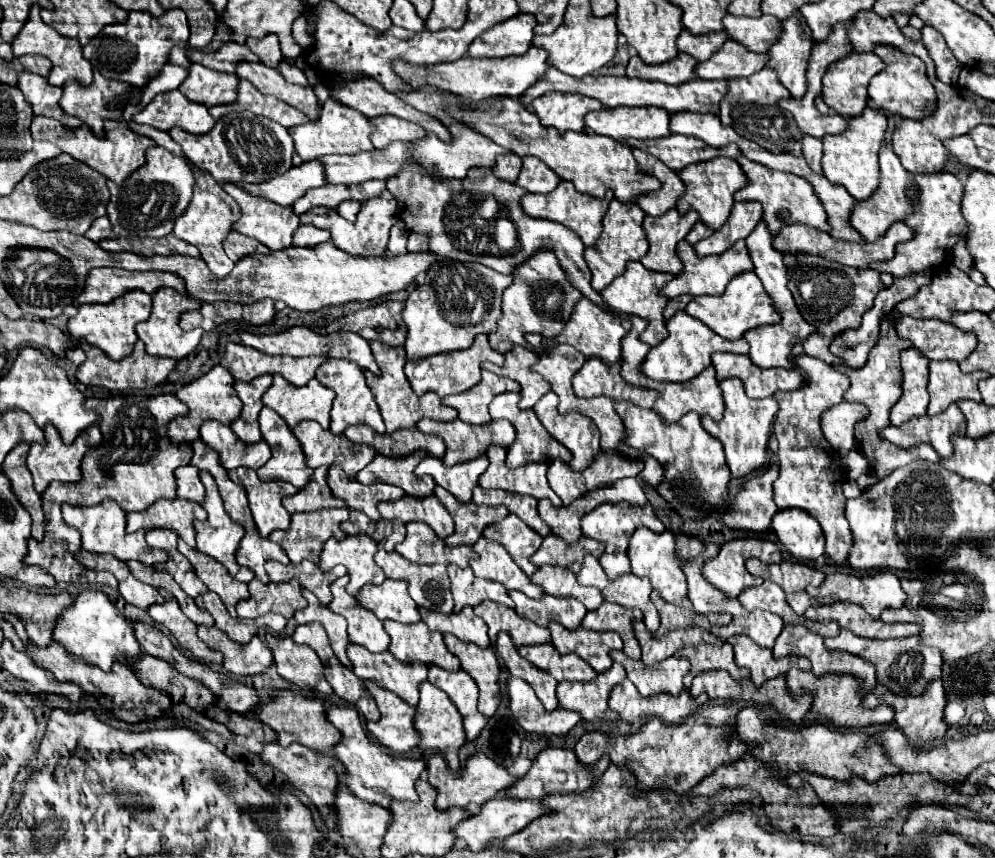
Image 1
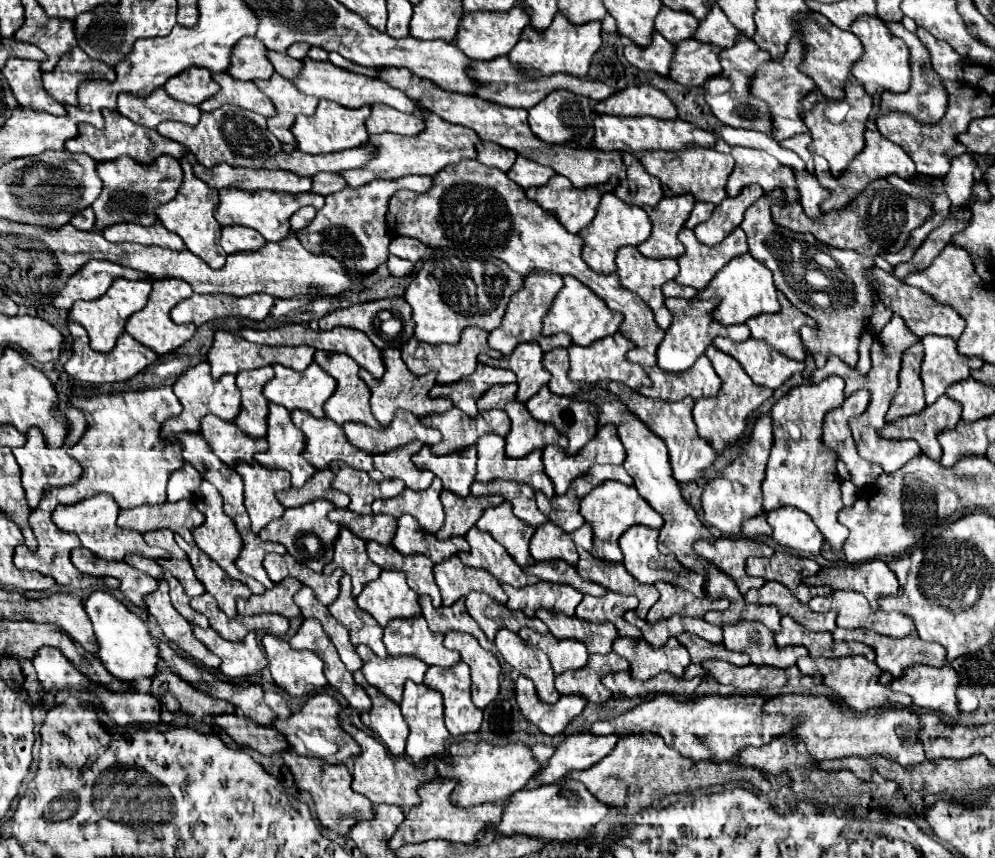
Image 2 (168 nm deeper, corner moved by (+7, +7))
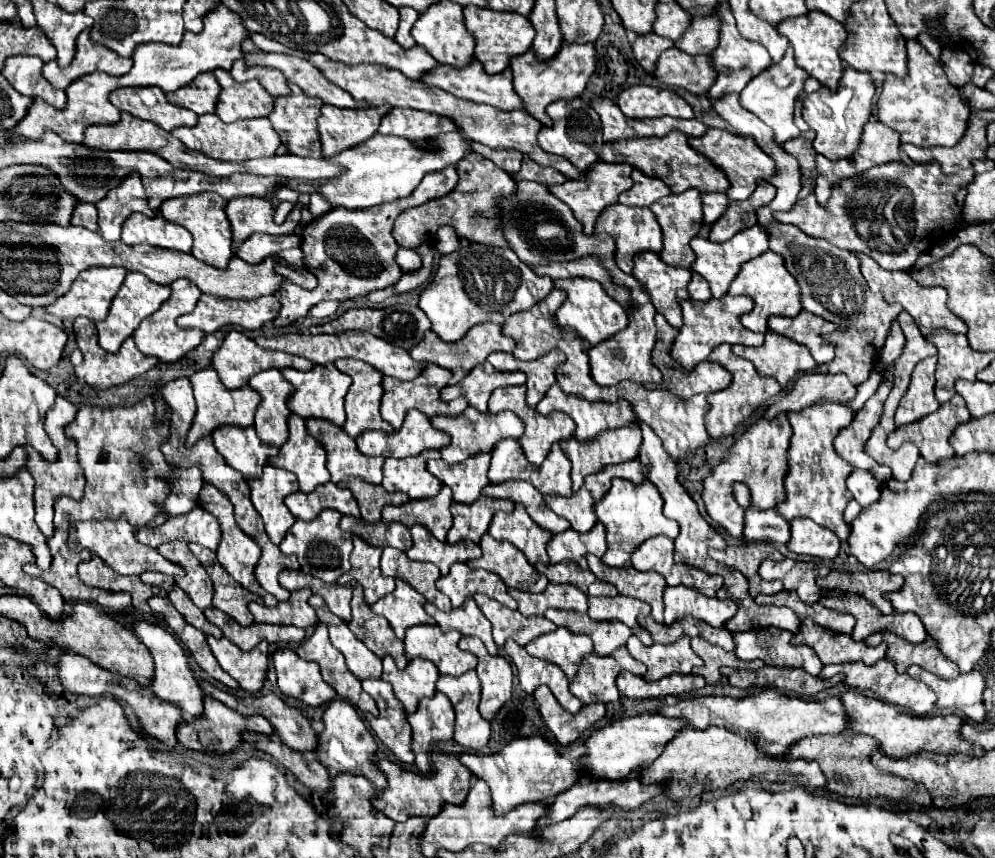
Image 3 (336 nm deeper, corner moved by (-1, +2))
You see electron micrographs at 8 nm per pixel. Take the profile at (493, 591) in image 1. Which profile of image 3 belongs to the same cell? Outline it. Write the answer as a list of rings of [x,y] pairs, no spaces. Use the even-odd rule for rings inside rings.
[[[456,564],[446,576],[440,576],[436,580],[436,586],[450,598],[452,608],[460,608],[462,602],[474,594],[484,594],[498,600],[506,608],[516,610],[516,600],[510,598],[508,588],[500,580],[500,576],[488,570],[470,570],[468,564]]]

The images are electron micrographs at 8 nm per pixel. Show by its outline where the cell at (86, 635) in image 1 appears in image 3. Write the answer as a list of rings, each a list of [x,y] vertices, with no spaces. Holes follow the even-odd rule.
[[[136,622],[134,634],[138,636],[140,642],[146,644],[146,648],[150,650],[150,654],[156,662],[154,680],[148,684],[148,690],[152,690],[158,698],[176,704],[188,722],[194,722],[196,718],[200,718],[200,714],[204,714],[204,692],[200,688],[200,682],[194,676],[194,670],[188,662],[188,656],[186,656],[182,644],[168,630],[160,628],[160,626],[152,626],[148,622]]]

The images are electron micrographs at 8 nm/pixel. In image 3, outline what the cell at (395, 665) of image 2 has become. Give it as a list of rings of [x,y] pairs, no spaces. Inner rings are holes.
[[[390,656],[384,658],[384,674],[382,678],[394,686],[396,698],[404,704],[408,714],[416,712],[420,698],[432,698],[436,694],[436,680],[440,672],[438,668],[424,658],[414,658],[406,666],[406,670],[398,670]]]

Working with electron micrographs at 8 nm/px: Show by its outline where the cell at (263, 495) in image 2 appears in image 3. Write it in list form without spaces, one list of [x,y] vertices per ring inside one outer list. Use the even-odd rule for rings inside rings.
[[[264,466],[262,478],[248,482],[252,490],[252,504],[258,514],[264,518],[266,534],[274,544],[280,544],[286,530],[296,522],[292,512],[284,506],[284,498],[292,492],[298,492],[296,476],[288,470],[276,466]]]

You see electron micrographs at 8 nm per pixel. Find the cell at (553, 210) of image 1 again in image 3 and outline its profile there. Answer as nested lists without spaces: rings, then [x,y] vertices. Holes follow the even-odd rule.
[[[598,160],[596,166],[592,170],[586,172],[586,176],[582,180],[566,180],[564,184],[556,184],[556,186],[550,186],[550,192],[560,198],[562,202],[566,202],[574,216],[582,222],[584,226],[584,234],[592,234],[594,232],[594,222],[596,218],[600,216],[600,212],[610,206],[610,204],[616,204],[618,202],[618,196],[632,188],[632,178],[630,178],[630,172],[632,172],[632,166],[630,164],[608,164],[608,162],[602,162]]]

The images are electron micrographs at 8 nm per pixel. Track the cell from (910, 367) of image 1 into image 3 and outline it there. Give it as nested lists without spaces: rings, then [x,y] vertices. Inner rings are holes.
[[[936,356],[918,362],[914,368],[910,388],[896,410],[896,426],[912,424],[940,408],[940,402],[934,396],[934,368]]]

